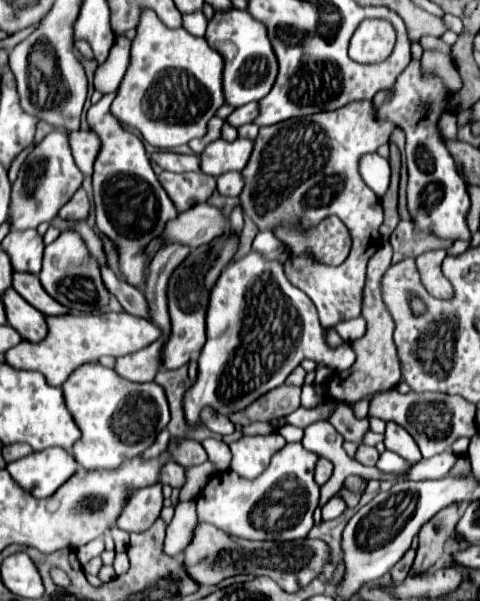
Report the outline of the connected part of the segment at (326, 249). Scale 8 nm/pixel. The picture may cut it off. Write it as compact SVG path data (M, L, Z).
M327 217L309 233L303 233L299 227L277 229L275 235L291 253L311 251L317 261L325 265L343 263L347 251L351 249L349 229L339 217Z

